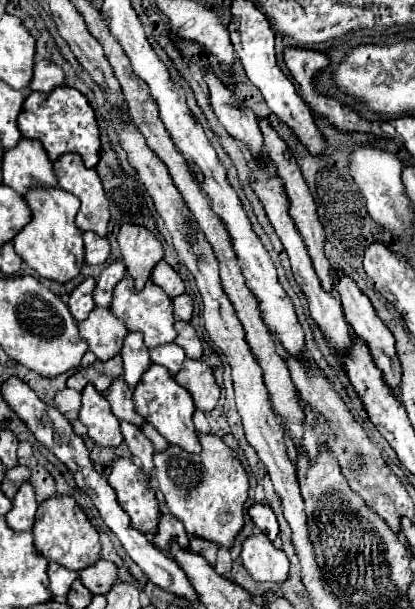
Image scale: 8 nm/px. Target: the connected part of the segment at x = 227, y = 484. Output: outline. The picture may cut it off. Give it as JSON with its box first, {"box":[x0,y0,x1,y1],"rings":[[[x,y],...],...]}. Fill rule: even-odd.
{"box":[155,434,249,548],"rings":[[[199,434],[199,444],[201,454],[185,452],[173,444],[163,452],[155,452],[155,480],[165,496],[169,512],[183,522],[187,534],[201,536],[229,548],[235,534],[243,528],[243,504],[249,490],[247,472],[219,436]]]}

